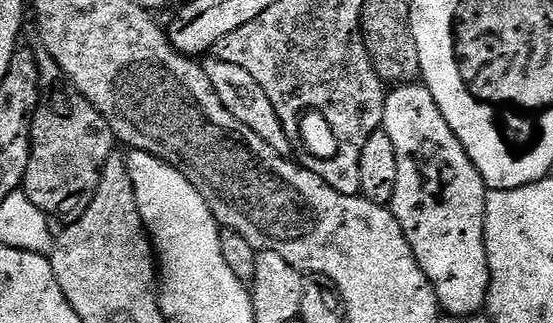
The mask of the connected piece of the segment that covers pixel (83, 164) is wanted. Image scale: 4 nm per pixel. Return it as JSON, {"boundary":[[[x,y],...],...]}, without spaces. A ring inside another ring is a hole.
{"boundary":[[[30,29],[25,32],[25,42],[36,53],[36,61],[40,69],[40,101],[32,121],[30,130],[30,160],[26,176],[22,178],[21,190],[25,191],[28,201],[36,205],[48,217],[58,217],[64,224],[75,223],[82,214],[92,205],[92,197],[102,180],[102,170],[108,161],[108,157],[115,154],[116,140],[108,121],[88,101],[81,95],[76,88],[70,84],[64,69],[56,65],[56,57],[44,49],[44,41],[36,29]]]}

